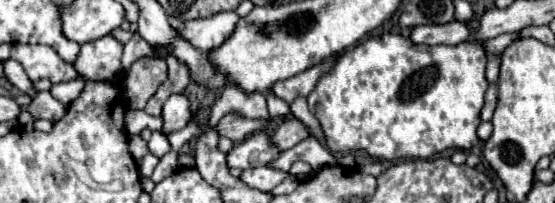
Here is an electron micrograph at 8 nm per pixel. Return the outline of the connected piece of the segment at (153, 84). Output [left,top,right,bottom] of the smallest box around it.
[126,58,166,110]

